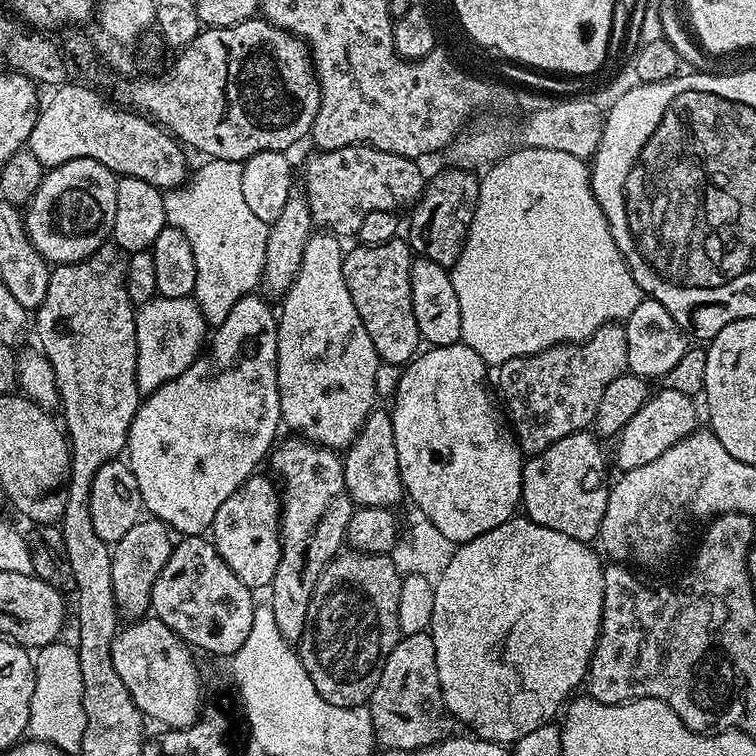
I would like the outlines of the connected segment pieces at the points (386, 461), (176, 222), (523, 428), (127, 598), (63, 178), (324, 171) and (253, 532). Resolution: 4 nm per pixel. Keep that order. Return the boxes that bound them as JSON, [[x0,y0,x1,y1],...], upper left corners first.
[[342,410,405,508],[164,159,269,326],[499,322,627,456],[111,517,174,619],[22,158,117,265],[302,144,426,238],[210,474,281,590]]

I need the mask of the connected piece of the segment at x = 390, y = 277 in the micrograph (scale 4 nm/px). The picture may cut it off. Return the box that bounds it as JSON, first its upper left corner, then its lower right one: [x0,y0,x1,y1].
[344,238,422,365]

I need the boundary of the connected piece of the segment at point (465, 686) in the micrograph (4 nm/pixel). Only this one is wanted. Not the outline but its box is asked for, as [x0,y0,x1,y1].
[430,514,604,746]

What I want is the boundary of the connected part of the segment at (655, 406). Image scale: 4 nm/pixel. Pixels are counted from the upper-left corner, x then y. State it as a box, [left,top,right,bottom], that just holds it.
[616,388,697,473]

